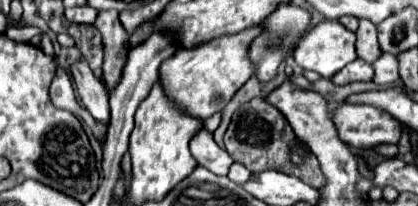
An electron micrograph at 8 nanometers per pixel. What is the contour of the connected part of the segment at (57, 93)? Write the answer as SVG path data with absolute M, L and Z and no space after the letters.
M57 68L57 76L51 84L51 100L57 108L63 108L63 106L69 108L77 118L81 118L89 126L93 136L99 138L99 126L95 126L95 120L91 118L91 114L87 114L87 110L79 106L75 97L74 85L71 84L71 76L61 68Z

